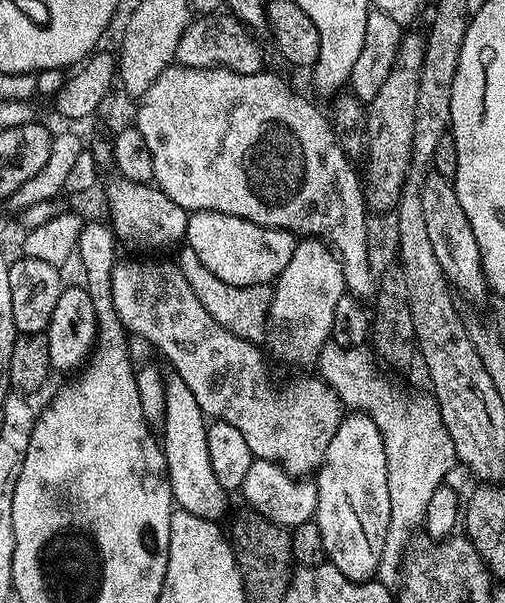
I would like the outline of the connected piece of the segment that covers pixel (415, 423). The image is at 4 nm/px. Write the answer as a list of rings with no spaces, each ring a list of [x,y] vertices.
[[[326,344],[315,363],[319,371],[321,381],[326,382],[339,396],[342,407],[353,412],[368,414],[375,426],[381,433],[383,448],[386,449],[387,466],[387,487],[391,505],[390,524],[383,544],[380,562],[376,570],[378,581],[387,587],[394,587],[400,581],[401,564],[404,561],[404,554],[412,539],[412,532],[424,523],[428,501],[434,496],[434,492],[445,481],[445,476],[457,466],[457,454],[454,452],[454,444],[451,442],[450,434],[443,424],[441,413],[438,410],[436,401],[429,396],[426,398],[413,398],[408,402],[405,398],[397,395],[397,390],[385,378],[377,375],[375,367],[369,363],[364,349],[343,350],[332,344]]]

